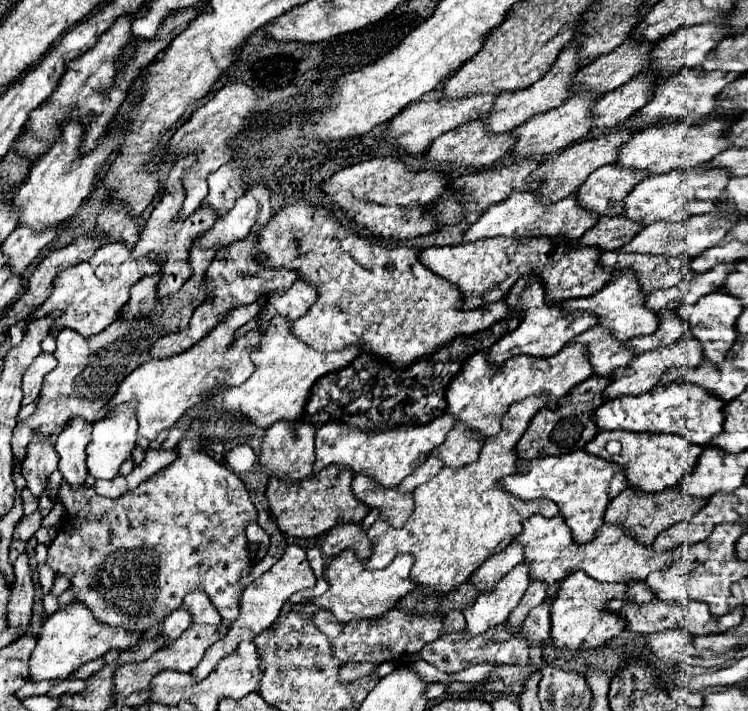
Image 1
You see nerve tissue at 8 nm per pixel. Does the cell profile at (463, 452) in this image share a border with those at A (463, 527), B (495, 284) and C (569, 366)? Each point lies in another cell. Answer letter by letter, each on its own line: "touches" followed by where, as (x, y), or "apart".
A: touches (467, 464)
B: apart
C: touches (469, 430)

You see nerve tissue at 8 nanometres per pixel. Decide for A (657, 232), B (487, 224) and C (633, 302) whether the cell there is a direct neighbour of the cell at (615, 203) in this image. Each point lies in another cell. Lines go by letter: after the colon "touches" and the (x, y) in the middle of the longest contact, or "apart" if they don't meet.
A: apart
B: touches (583, 208)
C: apart

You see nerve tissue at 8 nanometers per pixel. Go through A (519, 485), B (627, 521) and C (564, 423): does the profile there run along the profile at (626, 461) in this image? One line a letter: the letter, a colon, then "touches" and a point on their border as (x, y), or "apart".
A: touches (609, 461)
B: touches (650, 491)
C: touches (590, 440)

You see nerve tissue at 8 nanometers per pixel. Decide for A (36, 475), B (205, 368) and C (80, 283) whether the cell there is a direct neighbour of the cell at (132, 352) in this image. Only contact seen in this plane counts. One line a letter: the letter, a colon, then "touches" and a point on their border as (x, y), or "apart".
A: touches (33, 441)
B: touches (120, 383)
C: touches (88, 336)

